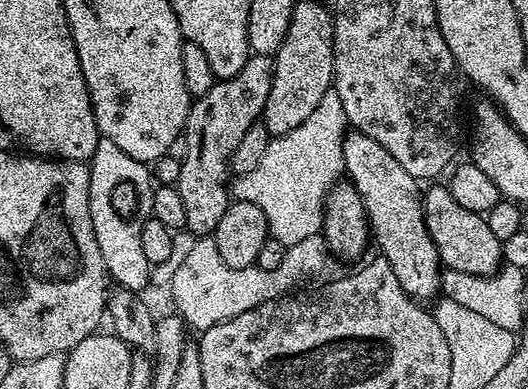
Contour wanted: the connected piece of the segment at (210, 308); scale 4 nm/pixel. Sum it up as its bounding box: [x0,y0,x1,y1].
[168,234,332,334]

